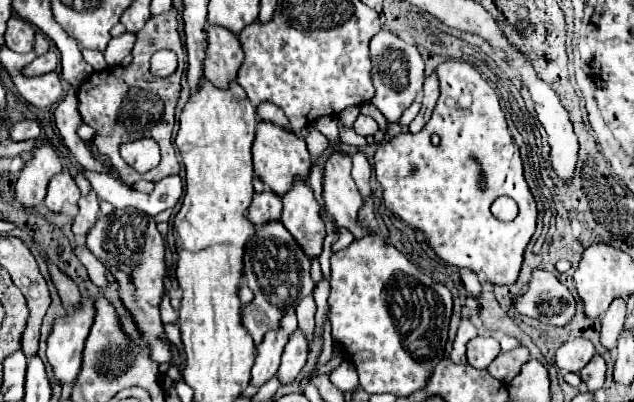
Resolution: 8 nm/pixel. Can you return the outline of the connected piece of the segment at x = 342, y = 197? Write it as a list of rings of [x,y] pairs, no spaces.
[[[333,151],[333,155],[327,159],[323,177],[323,199],[327,213],[335,219],[339,227],[349,229],[355,241],[373,233],[373,229],[363,227],[359,221],[359,209],[363,205],[363,199],[351,177],[349,155]]]

